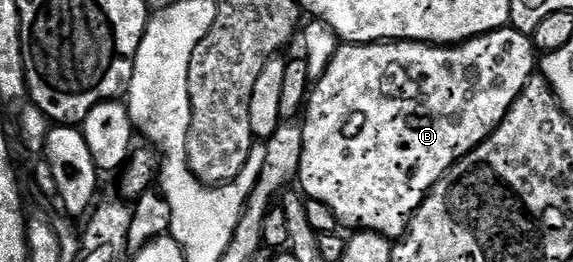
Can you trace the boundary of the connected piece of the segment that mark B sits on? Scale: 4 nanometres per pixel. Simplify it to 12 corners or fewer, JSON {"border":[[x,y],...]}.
{"border":[[503,26],[342,43],[300,191],[404,236],[537,70]]}

